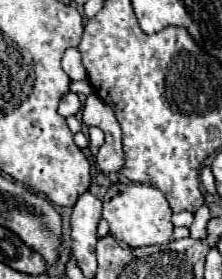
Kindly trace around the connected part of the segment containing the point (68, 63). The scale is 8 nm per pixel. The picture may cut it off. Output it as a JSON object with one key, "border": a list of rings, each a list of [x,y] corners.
{"border":[[[68,48],[62,58],[62,68],[72,80],[86,80],[86,70],[80,62],[80,52],[76,48]]]}

